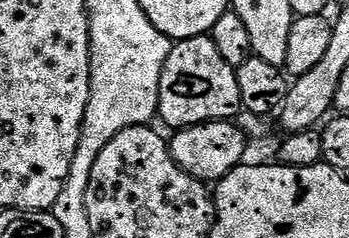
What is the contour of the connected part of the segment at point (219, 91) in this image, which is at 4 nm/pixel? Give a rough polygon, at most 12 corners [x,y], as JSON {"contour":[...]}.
{"contour":[[212,37],[180,39],[159,80],[170,131],[236,119],[237,71]]}

